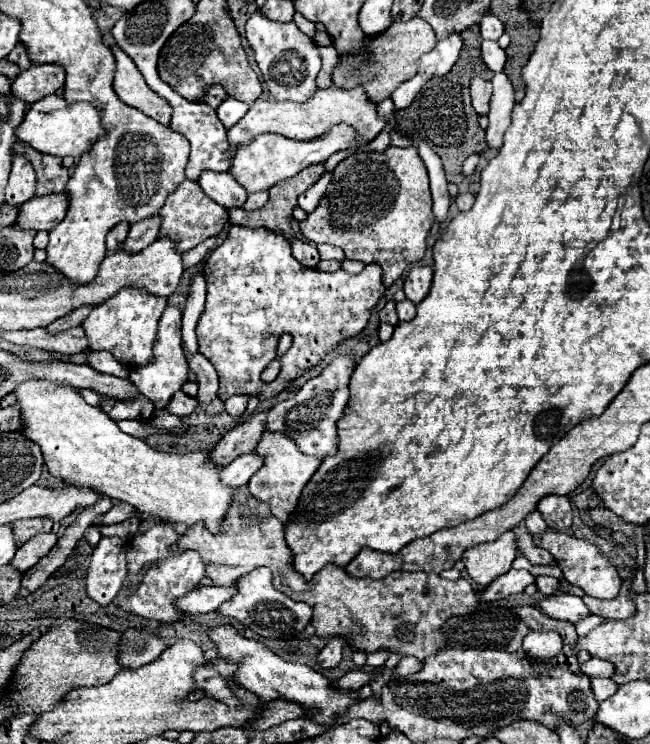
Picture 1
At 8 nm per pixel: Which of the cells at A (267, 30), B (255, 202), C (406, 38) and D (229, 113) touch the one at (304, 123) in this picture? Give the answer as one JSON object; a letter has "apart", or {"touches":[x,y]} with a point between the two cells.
{"A":{"touches":[293,101]},"B":"apart","C":{"touches":[356,87]},"D":{"touches":[240,119]}}

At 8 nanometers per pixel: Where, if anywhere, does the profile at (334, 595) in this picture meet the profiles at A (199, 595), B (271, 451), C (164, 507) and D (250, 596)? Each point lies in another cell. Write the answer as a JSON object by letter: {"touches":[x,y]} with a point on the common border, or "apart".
{"A":{"touches":[222,586]},"B":{"touches":[265,503]},"C":{"touches":[222,521]},"D":{"touches":[278,589]}}

